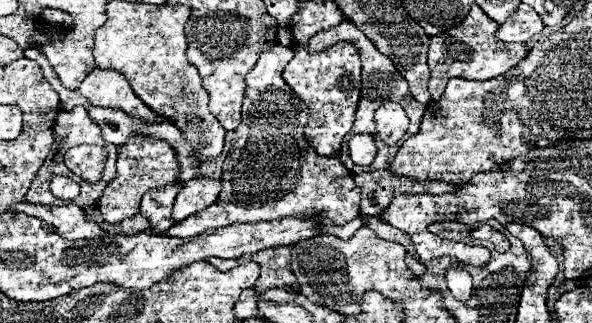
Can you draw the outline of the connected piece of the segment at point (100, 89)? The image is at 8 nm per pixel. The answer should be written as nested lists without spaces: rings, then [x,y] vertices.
[[[95,68],[81,82],[77,92],[81,96],[85,96],[89,100],[89,104],[103,106],[103,108],[119,108],[119,110],[127,112],[129,116],[133,116],[145,124],[171,122],[169,118],[159,116],[149,106],[145,106],[141,102],[141,98],[129,86],[125,76],[121,76],[121,72],[113,72],[113,70],[105,72],[101,68]]]

